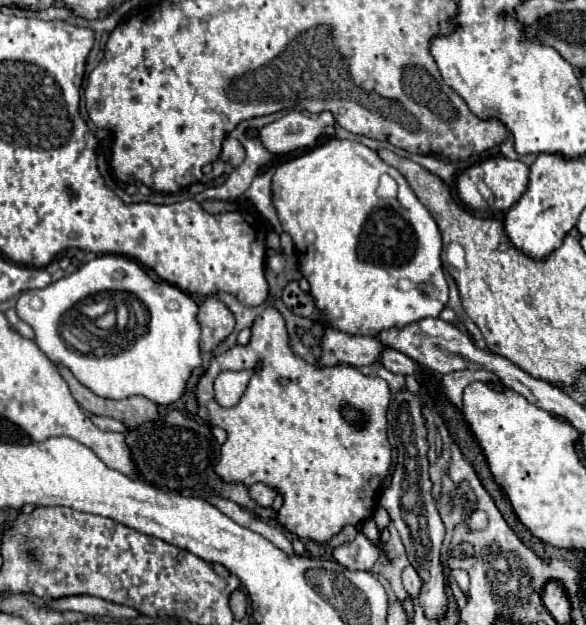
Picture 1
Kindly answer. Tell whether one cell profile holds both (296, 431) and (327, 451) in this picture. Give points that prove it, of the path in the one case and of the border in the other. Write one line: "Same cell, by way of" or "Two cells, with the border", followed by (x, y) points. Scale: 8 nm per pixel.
Same cell, by way of (312, 444)

